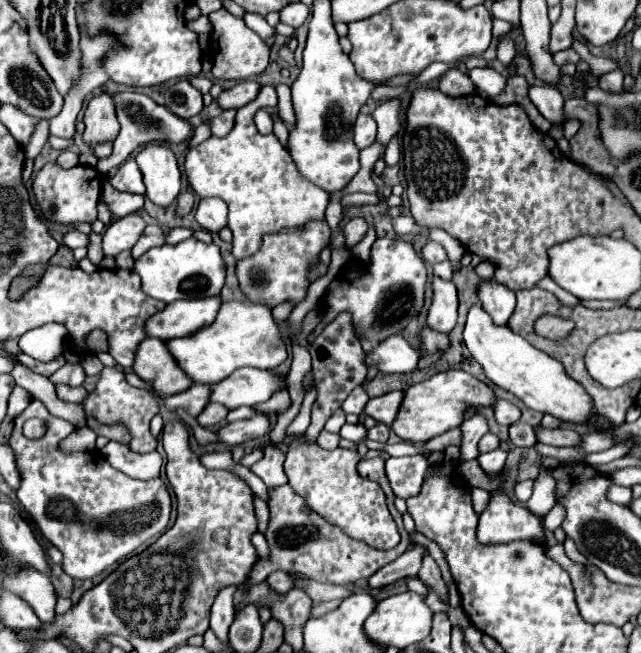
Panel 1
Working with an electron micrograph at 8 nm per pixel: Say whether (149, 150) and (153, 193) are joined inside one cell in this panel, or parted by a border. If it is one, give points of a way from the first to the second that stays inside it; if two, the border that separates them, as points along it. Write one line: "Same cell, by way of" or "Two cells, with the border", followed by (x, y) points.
Same cell, by way of (151, 163)

